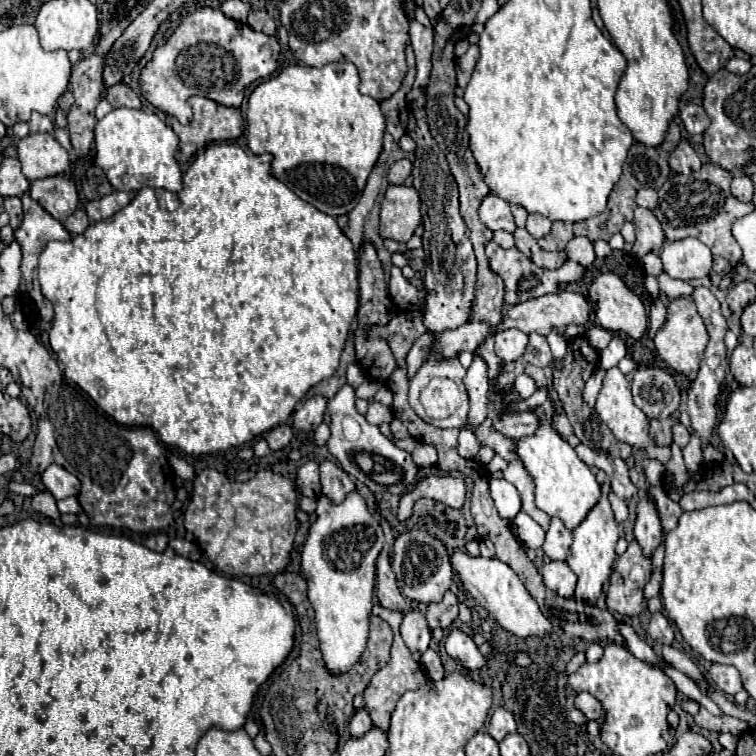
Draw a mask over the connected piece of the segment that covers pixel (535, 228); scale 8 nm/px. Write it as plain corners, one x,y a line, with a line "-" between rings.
529,215
527,217
527,231
535,237
541,239
543,235
547,235
551,231
551,221
543,215

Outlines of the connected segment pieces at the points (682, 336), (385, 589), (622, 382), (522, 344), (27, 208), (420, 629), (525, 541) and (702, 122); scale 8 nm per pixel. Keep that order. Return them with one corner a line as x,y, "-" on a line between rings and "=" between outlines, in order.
679,297
679,299
671,299
667,305
667,321
665,325
657,331
655,335
655,349
659,353
659,357
675,371
689,375
691,371
697,371
699,361
703,357
703,349
709,341
707,329
703,325
701,315
697,313
697,307
693,303
691,297
=
381,551
377,557
377,581
375,581
375,589
377,589
377,597
379,603
385,609
391,611
403,611
405,609
405,599
397,589
397,579
391,571
391,557
=
613,367
607,371
605,379
603,379
603,389
597,397
597,405
595,405
601,421
613,431
613,435
623,441
623,443
629,443
637,449
643,449
647,453
647,457
651,459
657,459
661,461
663,465
671,459
671,449
669,447
659,447
655,443
655,439
651,437
649,433
649,419
647,415
633,403
633,397
631,397
631,383
627,381
627,377
619,371
619,367
=
507,329
495,335
495,353
501,361
517,361
527,347
527,335
519,329
=
23,195
21,201
23,201
23,211
25,211
25,215
23,215
21,227
15,231
13,237
15,237
15,241
21,245
21,255
23,255
23,261
21,261
23,295
25,295
25,301
31,303
31,305
39,311
41,323
43,323
43,325
49,325
51,319
53,319
53,303
51,303
49,299
45,299
45,297
41,295
41,291
39,291
39,285
37,285
37,259
39,259
41,251
45,249
45,245
47,245
49,241
53,241
53,239
57,239
57,241
67,241
67,239
71,239
71,233
63,227
61,221
53,219
53,217
51,217
39,203
35,203
29,195
=
411,609
401,623
401,637
411,651
425,651
431,641
431,629
419,609
=
521,511
513,519
513,531
515,531
515,537
519,539
519,543
529,549
539,549
541,541
545,539
543,527
539,527
539,523
535,523
525,511
=
695,103
685,105
683,111
679,113
679,117
681,117
687,133
691,133
691,135
703,133
707,129
707,125
709,125
709,117
705,115
703,107
701,105
695,105

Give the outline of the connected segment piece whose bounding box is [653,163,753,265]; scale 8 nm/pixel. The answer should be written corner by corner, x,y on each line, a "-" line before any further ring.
705,163
697,173
689,175
671,173
667,183
659,189
659,203
653,209
655,217
659,219
665,231
665,237
669,241
677,241
683,237
697,237
711,249
713,257
723,257
731,265
741,261
741,247
731,235
731,225
739,217
751,213
753,203
739,203
731,195
729,185
731,185
731,173
713,163

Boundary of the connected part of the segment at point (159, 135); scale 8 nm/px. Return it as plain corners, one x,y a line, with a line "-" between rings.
113,109
95,125
95,163
105,171
117,191
139,191
141,187
163,187
167,191
183,189
181,167
175,159
179,137
171,125
161,121
149,109

